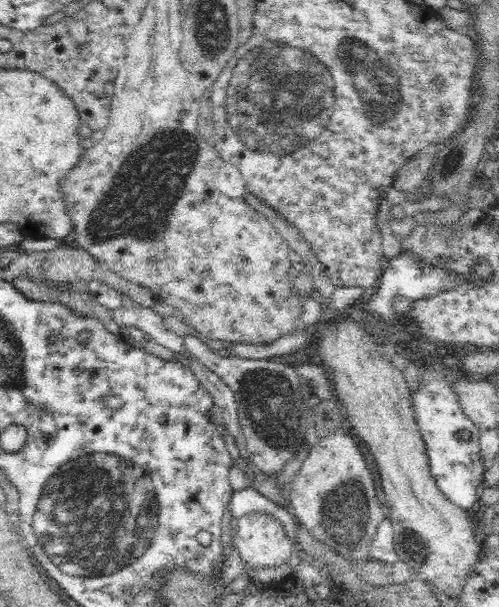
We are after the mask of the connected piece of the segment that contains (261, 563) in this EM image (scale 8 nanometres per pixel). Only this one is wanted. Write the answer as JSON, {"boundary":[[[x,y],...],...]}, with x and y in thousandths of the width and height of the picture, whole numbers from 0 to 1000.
{"boundary":[[[543,847],[491,850],[467,876],[465,901],[475,903],[493,937],[561,936],[579,928],[591,898],[571,868]]]}

